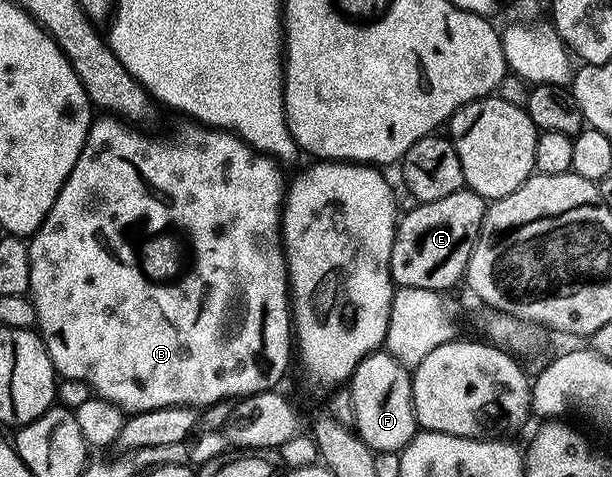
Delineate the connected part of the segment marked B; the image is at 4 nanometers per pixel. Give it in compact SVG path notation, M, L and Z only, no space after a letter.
M101 117L101 118L105 118L105 119L97 119L97 118L94 118L94 119L93 119L93 120L92 120L92 122L90 122L90 124L89 124L89 132L88 132L88 133L87 133L87 137L86 137L86 138L85 138L85 144L84 144L84 145L83 145L83 147L82 147L82 149L81 149L81 152L80 152L80 153L79 153L79 157L78 157L78 158L77 158L77 160L76 160L76 161L75 161L75 165L74 165L74 166L73 166L73 168L72 168L72 169L71 169L71 173L70 173L70 174L69 174L69 176L68 176L68 177L67 177L67 181L66 181L66 182L65 182L65 184L64 184L64 185L62 185L62 186L61 186L61 188L60 188L60 189L59 189L59 197L55 197L55 205L54 205L54 206L53 206L53 207L52 207L52 208L51 208L51 209L50 209L50 210L49 210L49 212L48 212L48 213L47 213L47 217L46 217L46 218L45 218L45 220L44 220L44 221L43 221L43 222L42 222L42 223L41 223L41 228L39 228L39 229L38 229L38 231L34 231L34 232L33 232L33 234L32 234L32 236L31 236L31 238L30 238L30 239L29 239L29 240L28 240L28 244L29 244L29 264L30 264L30 265L31 265L31 277L30 277L30 278L29 278L29 290L28 290L28 292L27 292L27 295L28 295L28 298L30 298L30 299L32 299L32 301L33 301L33 308L34 308L34 309L35 309L35 313L36 313L36 314L37 314L37 325L36 325L36 330L37 330L37 331L38 331L38 332L39 332L39 334L40 334L40 336L41 336L41 339L42 339L42 340L43 340L43 342L44 342L44 343L45 343L45 348L46 348L46 349L47 349L47 353L48 353L48 354L49 354L49 356L50 356L50 357L51 357L51 361L52 361L52 362L53 362L53 368L55 368L55 370L56 370L56 371L57 371L57 374L58 374L58 376L60 376L60 378L61 378L61 379L62 379L62 380L65 380L65 379L78 379L78 381L79 381L79 382L81 382L81 383L86 383L86 385L87 385L87 386L89 386L89 387L94 387L94 389L95 389L95 390L93 390L93 391L94 391L94 392L96 392L96 394L97 394L97 395L98 395L98 396L100 396L100 397L101 397L101 398L102 398L102 399L106 399L106 400L108 400L108 401L109 401L109 402L113 402L113 403L116 403L116 404L117 404L117 405L118 405L118 407L121 407L121 408L122 408L122 410L123 410L123 411L124 411L124 412L125 412L125 413L136 413L136 412L138 412L138 411L150 411L150 410L151 410L151 409L163 409L163 408L164 408L164 407L192 407L192 408L194 408L194 409L204 409L204 408L206 408L206 407L209 407L209 406L211 406L211 404L212 404L212 403L215 403L215 402L219 402L219 401L223 401L223 400L224 400L224 399L231 399L231 400L236 400L236 399L237 399L237 398L238 398L238 397L244 397L244 396L246 396L246 395L254 395L254 394L255 394L255 393L259 393L259 392L260 392L260 391L271 391L271 390L274 390L274 388L276 388L276 387L277 387L277 386L278 386L278 384L277 384L277 382L279 382L279 381L280 381L280 379L281 379L281 378L283 378L283 377L284 377L284 375L285 375L285 374L287 374L287 373L288 373L288 371L289 371L289 351L290 351L290 355L291 355L291 348L292 348L292 347L293 347L293 346L294 346L294 343L295 343L295 327L294 327L294 324L293 324L293 323L292 323L292 322L291 322L291 288L290 288L290 286L289 286L289 272L288 272L288 270L287 270L287 268L286 268L286 265L285 265L285 252L284 252L284 250L283 250L283 240L282 240L282 238L281 238L281 236L280 236L280 234L279 234L279 228L280 228L280 226L281 226L281 212L282 212L282 210L283 210L283 200L284 200L284 198L285 198L285 196L286 196L286 194L287 194L287 183L286 183L286 180L284 180L284 181L283 181L283 180L281 180L281 171L280 171L280 169L281 169L281 170L282 170L282 168L281 168L281 167L280 167L280 166L279 166L279 163L278 163L278 160L276 160L276 159L271 159L271 158L269 158L269 156L267 156L267 155L263 155L263 154L261 154L261 152L260 152L260 151L255 151L255 150L253 150L253 148L251 148L251 147L248 147L248 146L247 146L247 145L246 145L246 143L244 143L244 142L242 142L242 140L241 140L241 139L240 139L240 138L238 138L238 136L237 136L237 135L233 135L233 134L231 134L231 133L230 133L230 132L229 132L229 131L219 131L219 130L216 130L216 129L214 129L214 128L211 128L211 127L207 127L207 126L204 126L204 125L198 125L198 124L197 124L197 123L196 123L196 122L193 122L193 121L189 121L189 122L186 122L186 124L187 124L187 125L186 125L186 127L181 127L181 128L179 128L179 129L178 129L178 131L177 131L177 139L152 139L152 137L151 137L151 136L149 136L149 135L144 135L144 133L143 133L143 132L141 132L141 131L136 131L136 129L138 129L138 128L137 128L137 127L136 127L136 126L133 126L133 125L130 125L130 124L129 124L129 123L128 123L128 122L125 122L125 121L122 121L122 120L121 120L121 119L120 119L120 118L117 118L117 117Z

